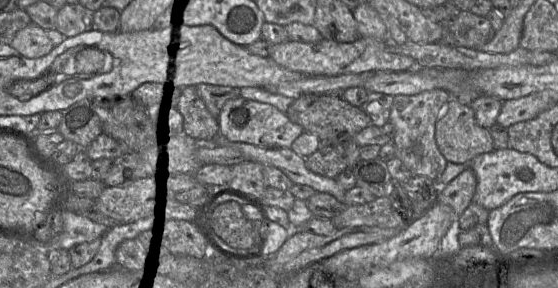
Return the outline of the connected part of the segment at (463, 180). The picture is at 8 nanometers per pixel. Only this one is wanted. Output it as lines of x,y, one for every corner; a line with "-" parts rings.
466,167
455,179
453,179
437,197
437,202
449,206
456,218
460,216
472,202
475,189
476,177
470,167

